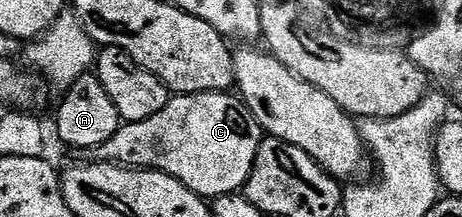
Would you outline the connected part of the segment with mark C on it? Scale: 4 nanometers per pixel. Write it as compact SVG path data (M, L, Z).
M213 91L174 95L156 117L123 123L104 145L93 148L92 155L99 163L162 171L176 177L192 193L213 201L218 195L232 195L245 188L263 138L262 126L237 94Z

